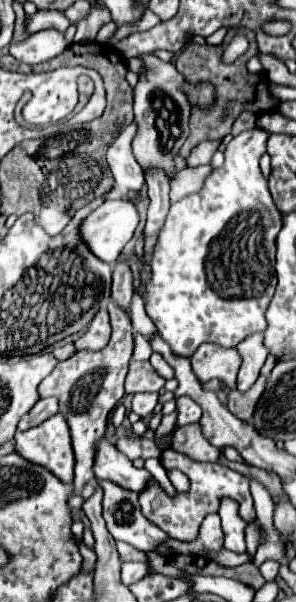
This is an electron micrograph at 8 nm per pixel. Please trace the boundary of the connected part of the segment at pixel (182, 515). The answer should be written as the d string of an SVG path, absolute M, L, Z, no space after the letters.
M168 447L162 455L160 455L160 463L164 465L164 469L182 469L188 479L190 479L190 491L188 493L178 493L174 499L170 499L164 489L154 481L150 483L142 493L140 493L140 505L142 505L142 515L152 521L154 525L158 525L168 537L174 537L178 541L192 541L198 535L198 527L202 523L202 519L212 513L218 511L220 505L220 497L232 497L240 503L240 515L244 517L244 521L252 521L256 517L254 513L254 505L252 505L252 495L248 491L248 477L240 475L228 467L222 467L218 463L198 463L188 459L186 455L174 451L172 447Z

